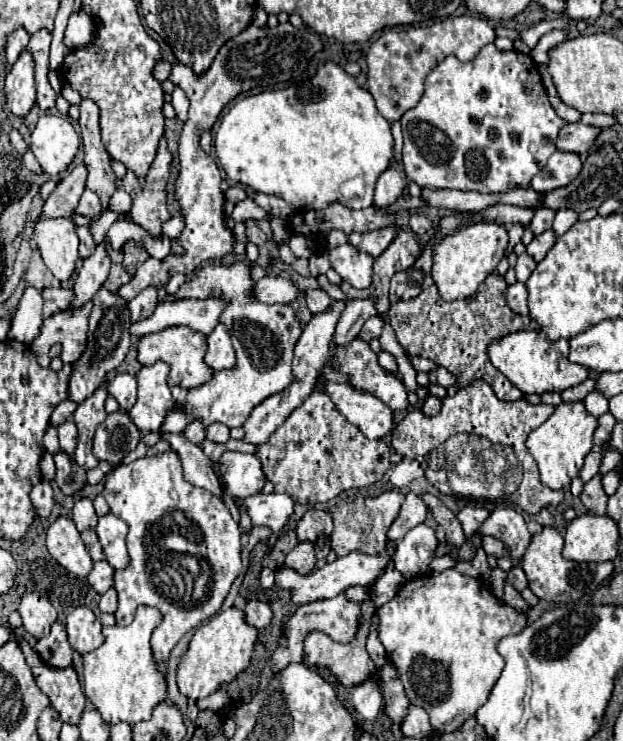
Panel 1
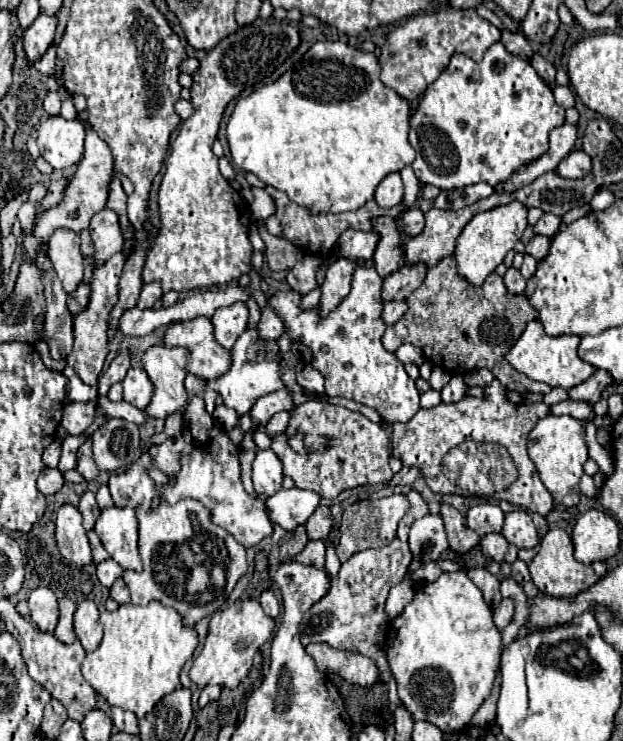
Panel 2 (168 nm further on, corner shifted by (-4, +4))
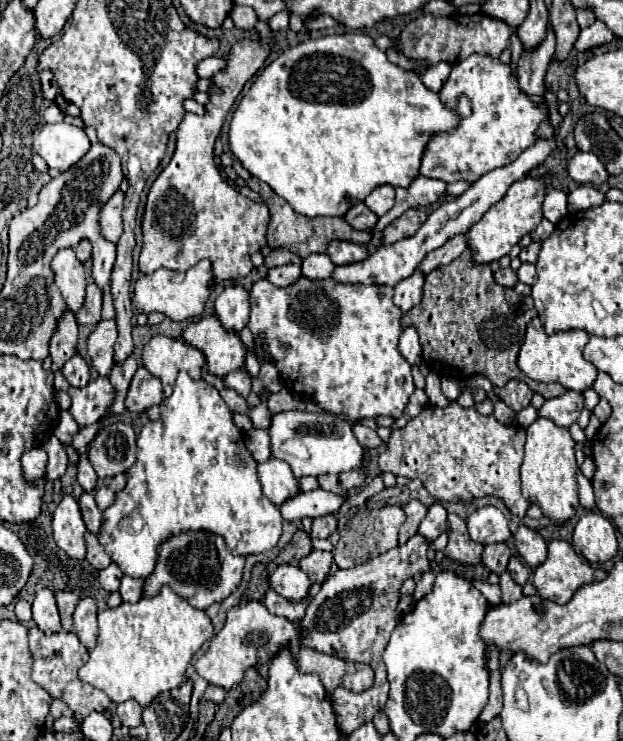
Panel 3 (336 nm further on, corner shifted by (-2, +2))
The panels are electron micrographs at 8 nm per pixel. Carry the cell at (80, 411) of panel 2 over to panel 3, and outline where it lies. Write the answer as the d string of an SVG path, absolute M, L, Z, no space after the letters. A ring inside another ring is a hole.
M99 376L91 380L85 388L69 388L69 396L73 400L69 408L73 418L79 422L79 426L91 426L99 422L111 408L115 388L109 378Z

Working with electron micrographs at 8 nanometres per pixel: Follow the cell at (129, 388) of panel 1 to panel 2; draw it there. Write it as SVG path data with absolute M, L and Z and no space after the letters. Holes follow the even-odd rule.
M129 368L123 384L123 396L125 402L137 406L137 408L145 408L147 402L151 400L151 380L147 378L147 372L143 368Z

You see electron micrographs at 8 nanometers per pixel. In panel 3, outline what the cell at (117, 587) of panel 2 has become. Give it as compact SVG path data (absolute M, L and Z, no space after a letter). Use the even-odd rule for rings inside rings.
M123 576L119 592L121 592L121 596L123 596L125 602L137 602L137 600L143 598L143 586L145 586L143 578L135 580L131 576Z

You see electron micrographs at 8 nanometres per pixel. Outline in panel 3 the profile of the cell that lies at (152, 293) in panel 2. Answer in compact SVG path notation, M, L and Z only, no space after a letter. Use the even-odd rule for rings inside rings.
M201 260L193 268L185 272L173 272L167 268L159 268L153 274L141 274L133 286L133 306L139 312L161 312L173 322L183 322L187 318L195 318L203 312L205 302L217 282L213 282L213 270L209 260Z

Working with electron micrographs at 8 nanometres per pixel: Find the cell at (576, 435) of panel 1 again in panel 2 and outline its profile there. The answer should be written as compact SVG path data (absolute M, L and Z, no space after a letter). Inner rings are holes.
M545 416L529 432L529 456L539 470L539 478L545 488L563 506L577 506L579 502L579 478L583 476L583 464L589 458L585 442L585 420L573 416Z

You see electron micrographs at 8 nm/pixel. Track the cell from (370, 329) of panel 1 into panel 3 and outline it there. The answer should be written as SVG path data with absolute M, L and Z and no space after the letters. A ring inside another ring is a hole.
M415 270L409 278L401 280L395 286L395 296L393 302L403 310L409 312L413 306L417 306L423 298L423 284L425 284L425 274L421 270Z

